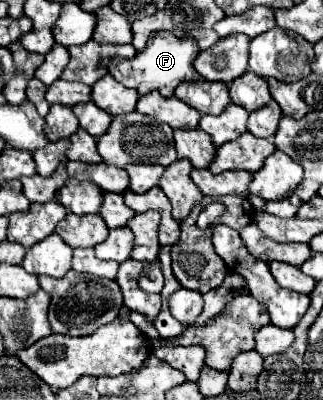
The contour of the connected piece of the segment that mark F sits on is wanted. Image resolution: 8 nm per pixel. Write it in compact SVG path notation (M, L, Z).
M155 32L151 36L151 40L147 42L147 48L137 52L137 56L133 56L131 60L109 60L107 68L109 74L123 82L127 88L135 88L141 96L151 92L151 90L159 90L163 96L173 96L173 90L181 84L181 82L193 82L199 80L199 74L193 68L193 60L199 54L199 48L195 44L195 40L181 40L171 32Z

